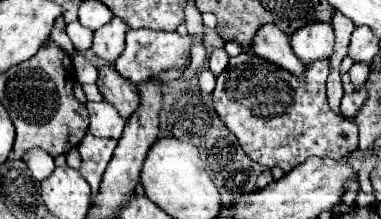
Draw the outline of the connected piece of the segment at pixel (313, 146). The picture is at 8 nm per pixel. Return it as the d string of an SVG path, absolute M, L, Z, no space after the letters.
M241 53L237 57L231 57L223 73L217 77L217 85L213 91L213 105L221 121L229 127L231 133L235 133L245 153L259 165L279 167L287 173L299 163L303 163L307 157L341 159L357 147L357 127L329 109L325 97L327 75L329 75L329 61L317 61L307 67L305 77L295 77L289 71L253 53Z

